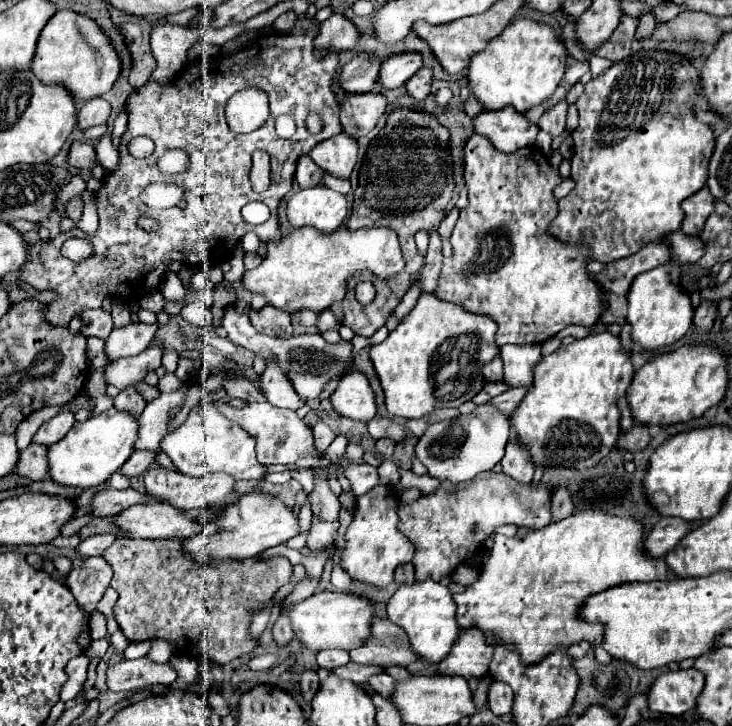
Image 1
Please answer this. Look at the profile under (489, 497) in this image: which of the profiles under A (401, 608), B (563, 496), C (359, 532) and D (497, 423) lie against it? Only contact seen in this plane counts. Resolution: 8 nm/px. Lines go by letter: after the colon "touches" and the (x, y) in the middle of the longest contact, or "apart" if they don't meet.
A: touches (430, 578)
B: touches (551, 506)
C: touches (405, 533)
D: touches (457, 483)

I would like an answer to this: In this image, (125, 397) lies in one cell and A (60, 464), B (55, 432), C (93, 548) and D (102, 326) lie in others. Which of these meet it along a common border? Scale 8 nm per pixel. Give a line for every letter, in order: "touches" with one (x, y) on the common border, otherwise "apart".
A: touches (127, 410)
B: apart
C: apart
D: apart

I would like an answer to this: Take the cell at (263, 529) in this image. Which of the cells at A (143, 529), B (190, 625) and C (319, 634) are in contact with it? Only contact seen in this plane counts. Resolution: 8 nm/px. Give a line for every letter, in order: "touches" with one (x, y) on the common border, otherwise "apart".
A: touches (203, 531)
B: touches (192, 555)
C: apart

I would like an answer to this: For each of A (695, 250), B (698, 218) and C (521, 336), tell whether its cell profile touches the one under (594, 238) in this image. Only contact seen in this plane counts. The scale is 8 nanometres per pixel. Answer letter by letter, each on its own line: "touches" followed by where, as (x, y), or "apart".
A: touches (670, 232)
B: touches (685, 199)
C: touches (561, 239)

